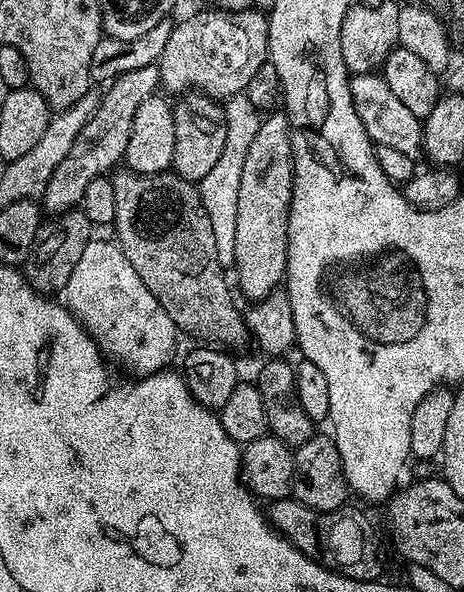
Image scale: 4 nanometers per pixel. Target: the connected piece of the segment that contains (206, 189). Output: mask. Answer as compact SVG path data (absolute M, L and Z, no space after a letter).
M245 94L231 96L225 101L224 107L228 130L224 154L220 154L216 166L212 166L211 172L200 182L200 191L204 210L208 210L208 218L216 236L217 260L223 268L228 268L233 265L235 258L236 197L240 195L240 173L244 170L244 157L248 154L248 146L252 146L252 138L256 138L256 130L260 130L263 117L260 109L252 106Z

